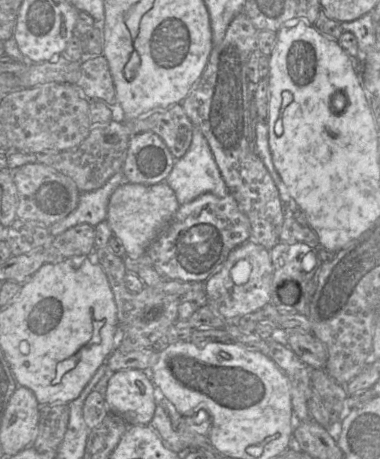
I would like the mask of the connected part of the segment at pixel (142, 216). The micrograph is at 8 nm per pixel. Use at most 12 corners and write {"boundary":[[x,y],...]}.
{"boundary":[[165,181],[125,182],[107,222],[138,258],[179,206]]}

